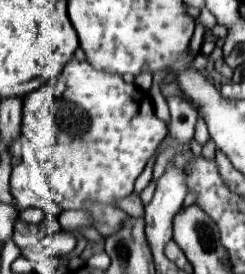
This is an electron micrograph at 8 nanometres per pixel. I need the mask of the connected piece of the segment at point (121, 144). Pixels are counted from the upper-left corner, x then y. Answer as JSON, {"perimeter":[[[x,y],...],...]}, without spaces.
{"perimeter":[[[72,58],[56,80],[36,88],[24,96],[22,108],[22,134],[44,142],[42,168],[48,174],[50,200],[60,210],[80,210],[86,200],[114,204],[116,198],[124,198],[134,190],[136,178],[142,174],[148,158],[154,154],[158,144],[164,140],[168,128],[166,122],[154,114],[152,100],[144,90],[134,84],[126,84],[118,74],[102,74],[88,62]]]}

